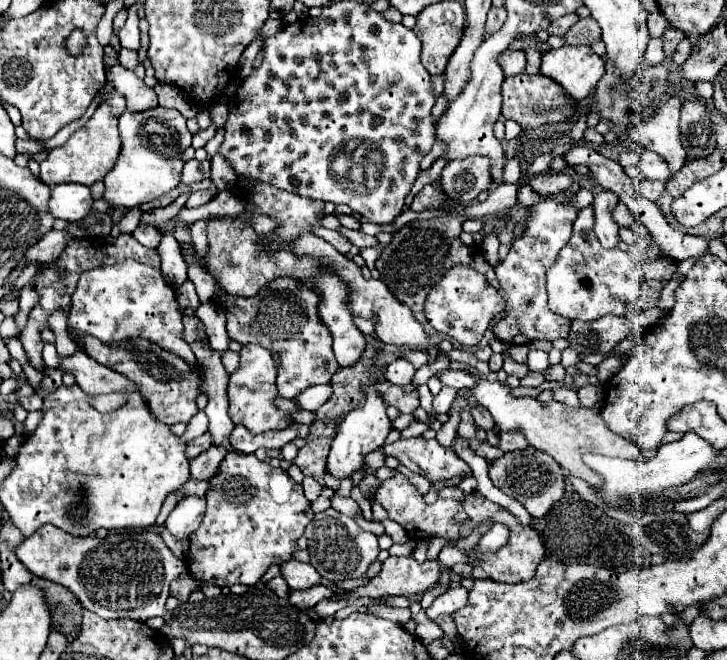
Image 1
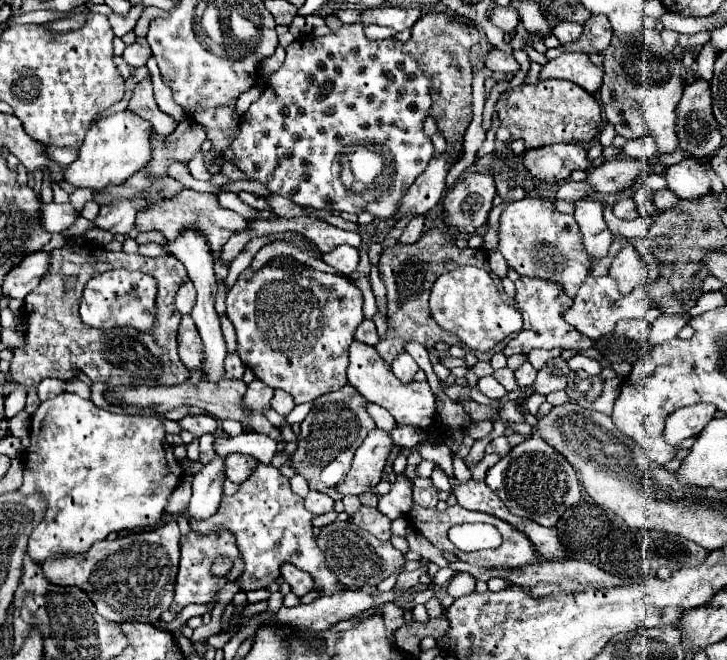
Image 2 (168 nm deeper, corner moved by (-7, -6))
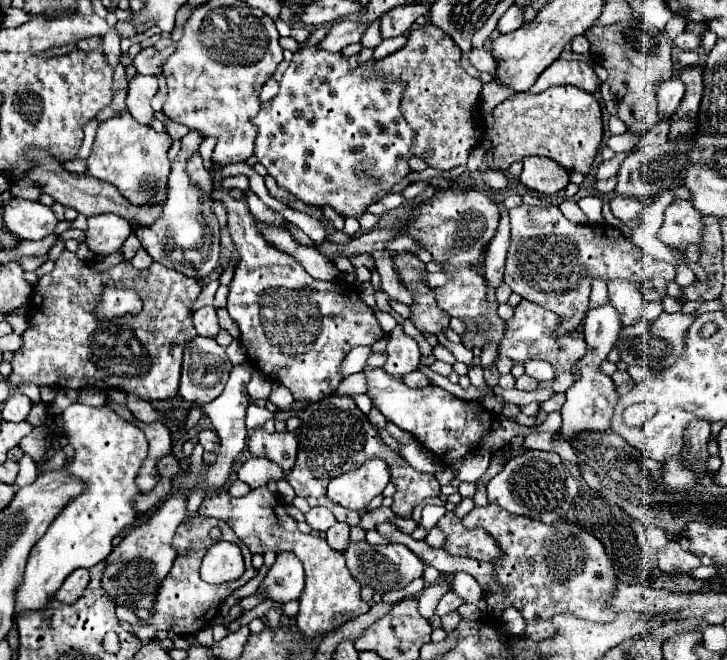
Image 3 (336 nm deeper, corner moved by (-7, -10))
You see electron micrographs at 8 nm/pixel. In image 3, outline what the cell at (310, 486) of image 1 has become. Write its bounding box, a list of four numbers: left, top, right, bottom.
[306,506,336,532]

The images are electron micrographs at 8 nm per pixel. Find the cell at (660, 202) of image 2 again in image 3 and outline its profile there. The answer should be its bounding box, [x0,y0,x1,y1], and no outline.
[658,200,702,262]

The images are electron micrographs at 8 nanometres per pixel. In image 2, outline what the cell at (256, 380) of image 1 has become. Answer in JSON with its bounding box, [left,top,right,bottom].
[244,380,272,412]

